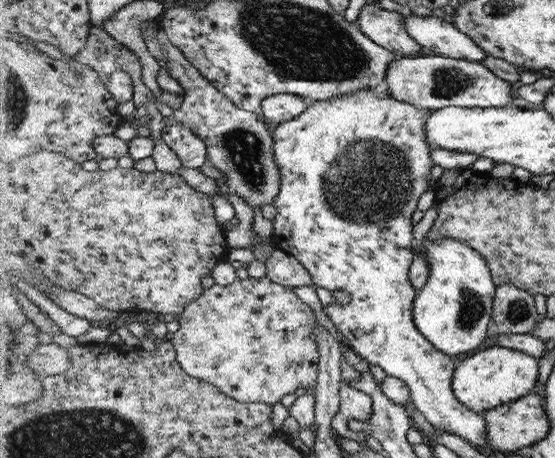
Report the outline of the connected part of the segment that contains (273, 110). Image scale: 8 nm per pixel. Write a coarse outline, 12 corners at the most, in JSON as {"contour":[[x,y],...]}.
{"contour":[[274,93],[261,105],[265,124],[291,121],[304,113],[307,99]]}

